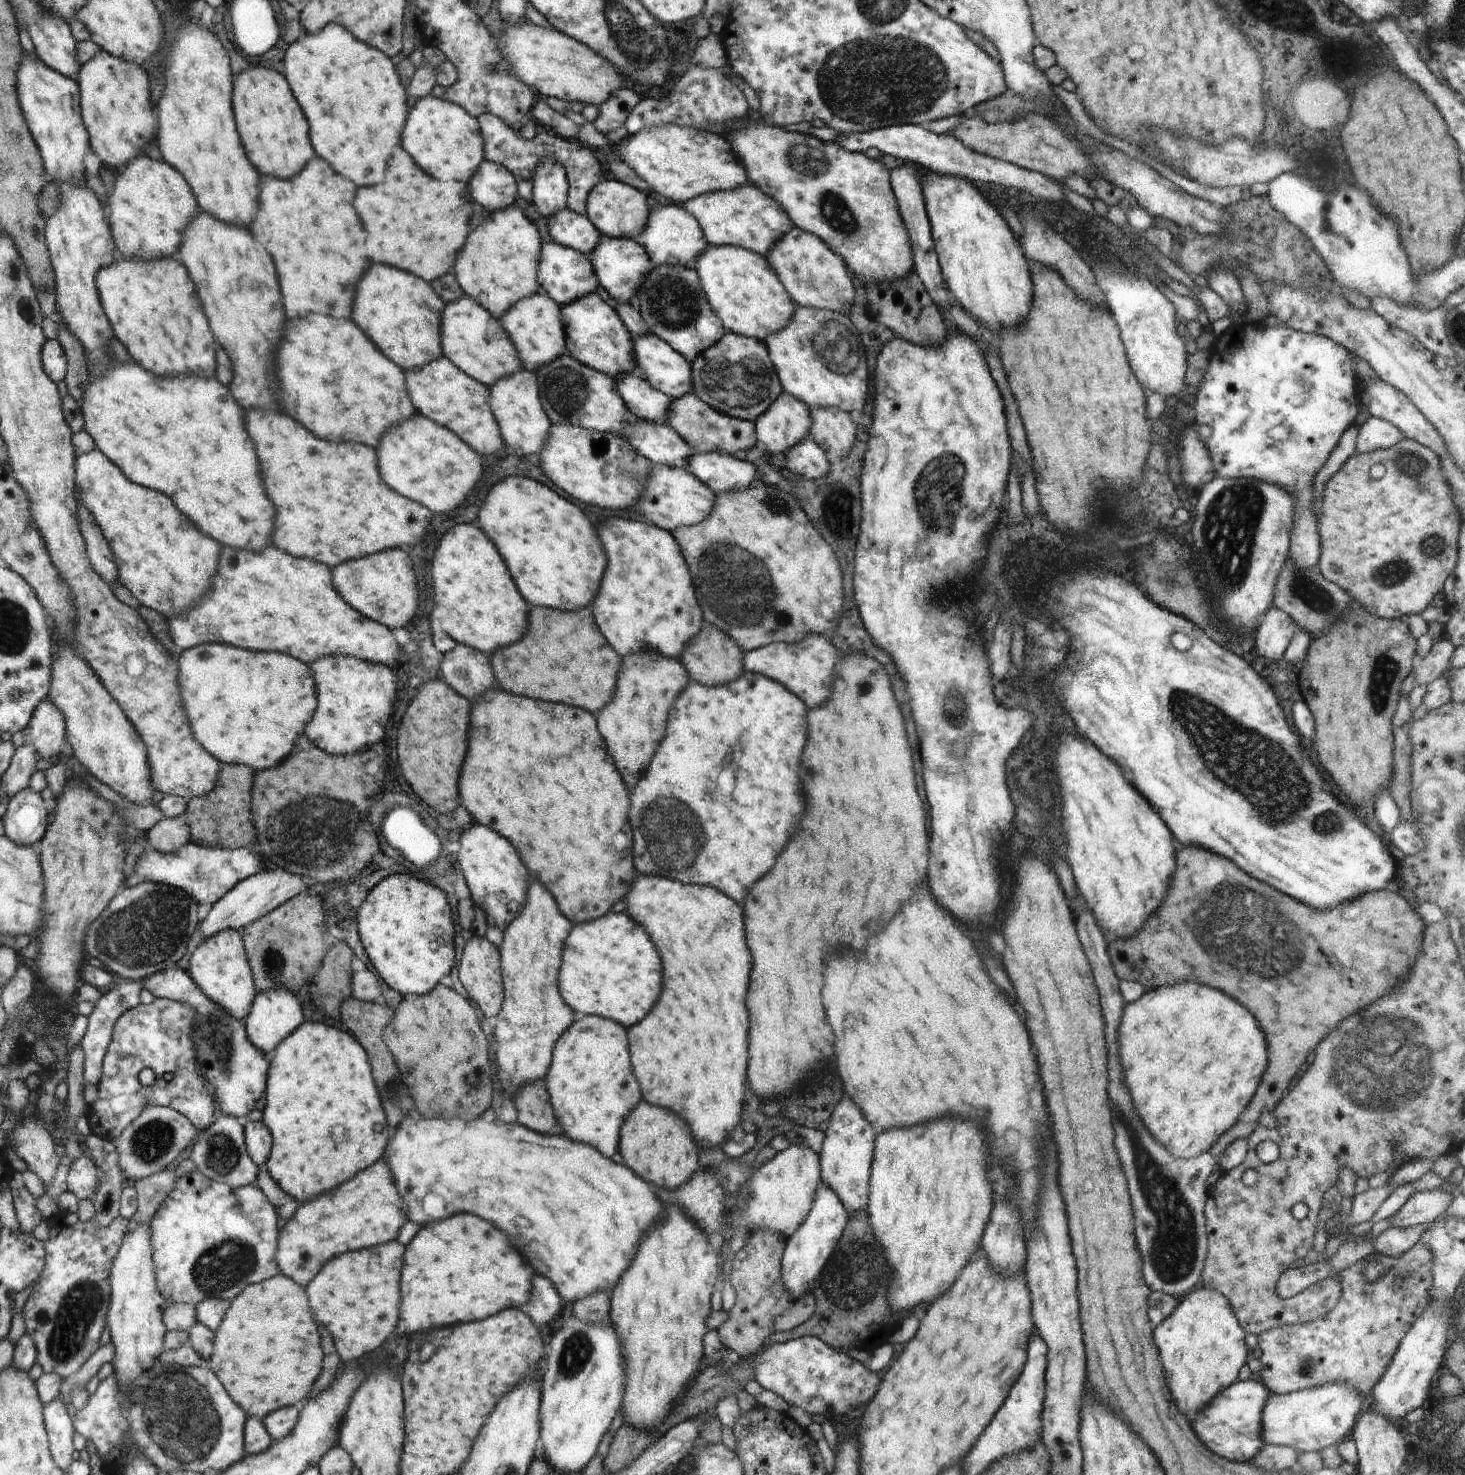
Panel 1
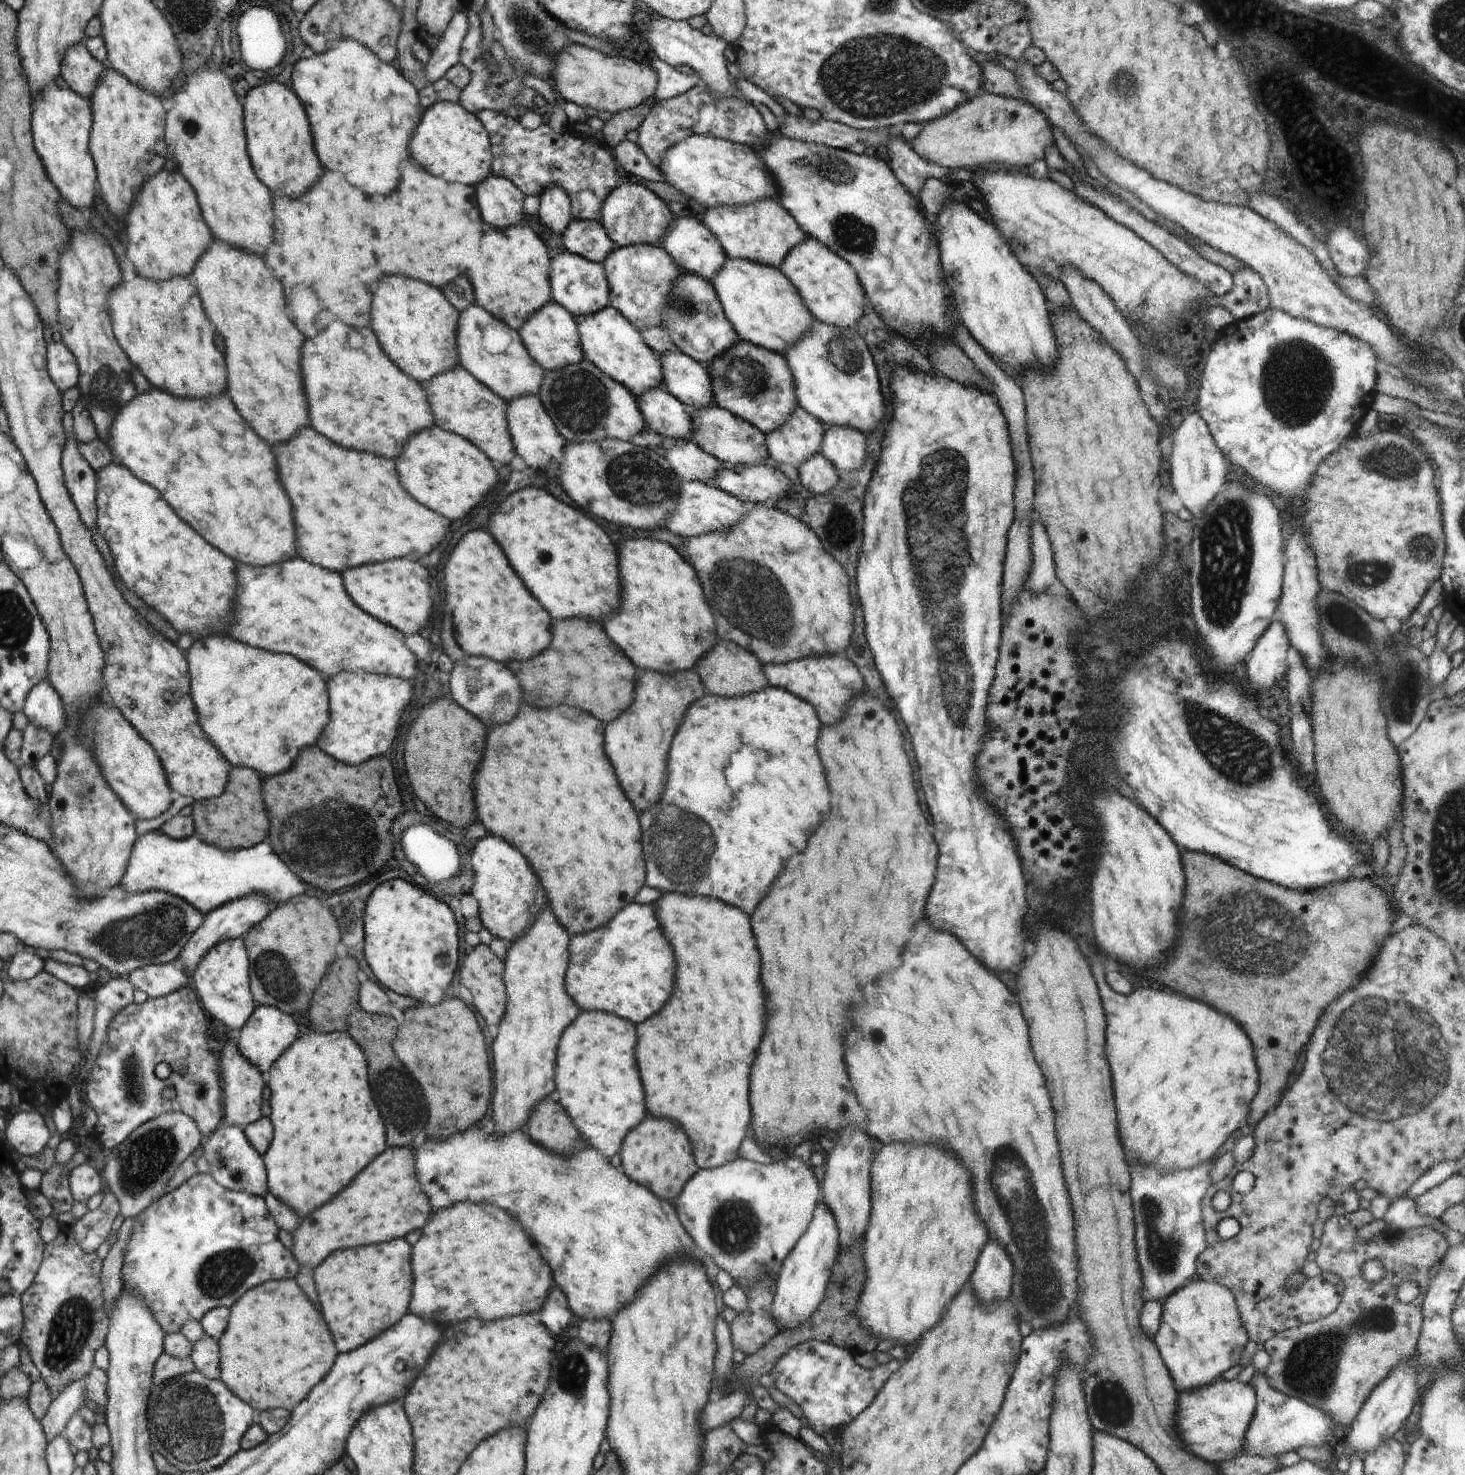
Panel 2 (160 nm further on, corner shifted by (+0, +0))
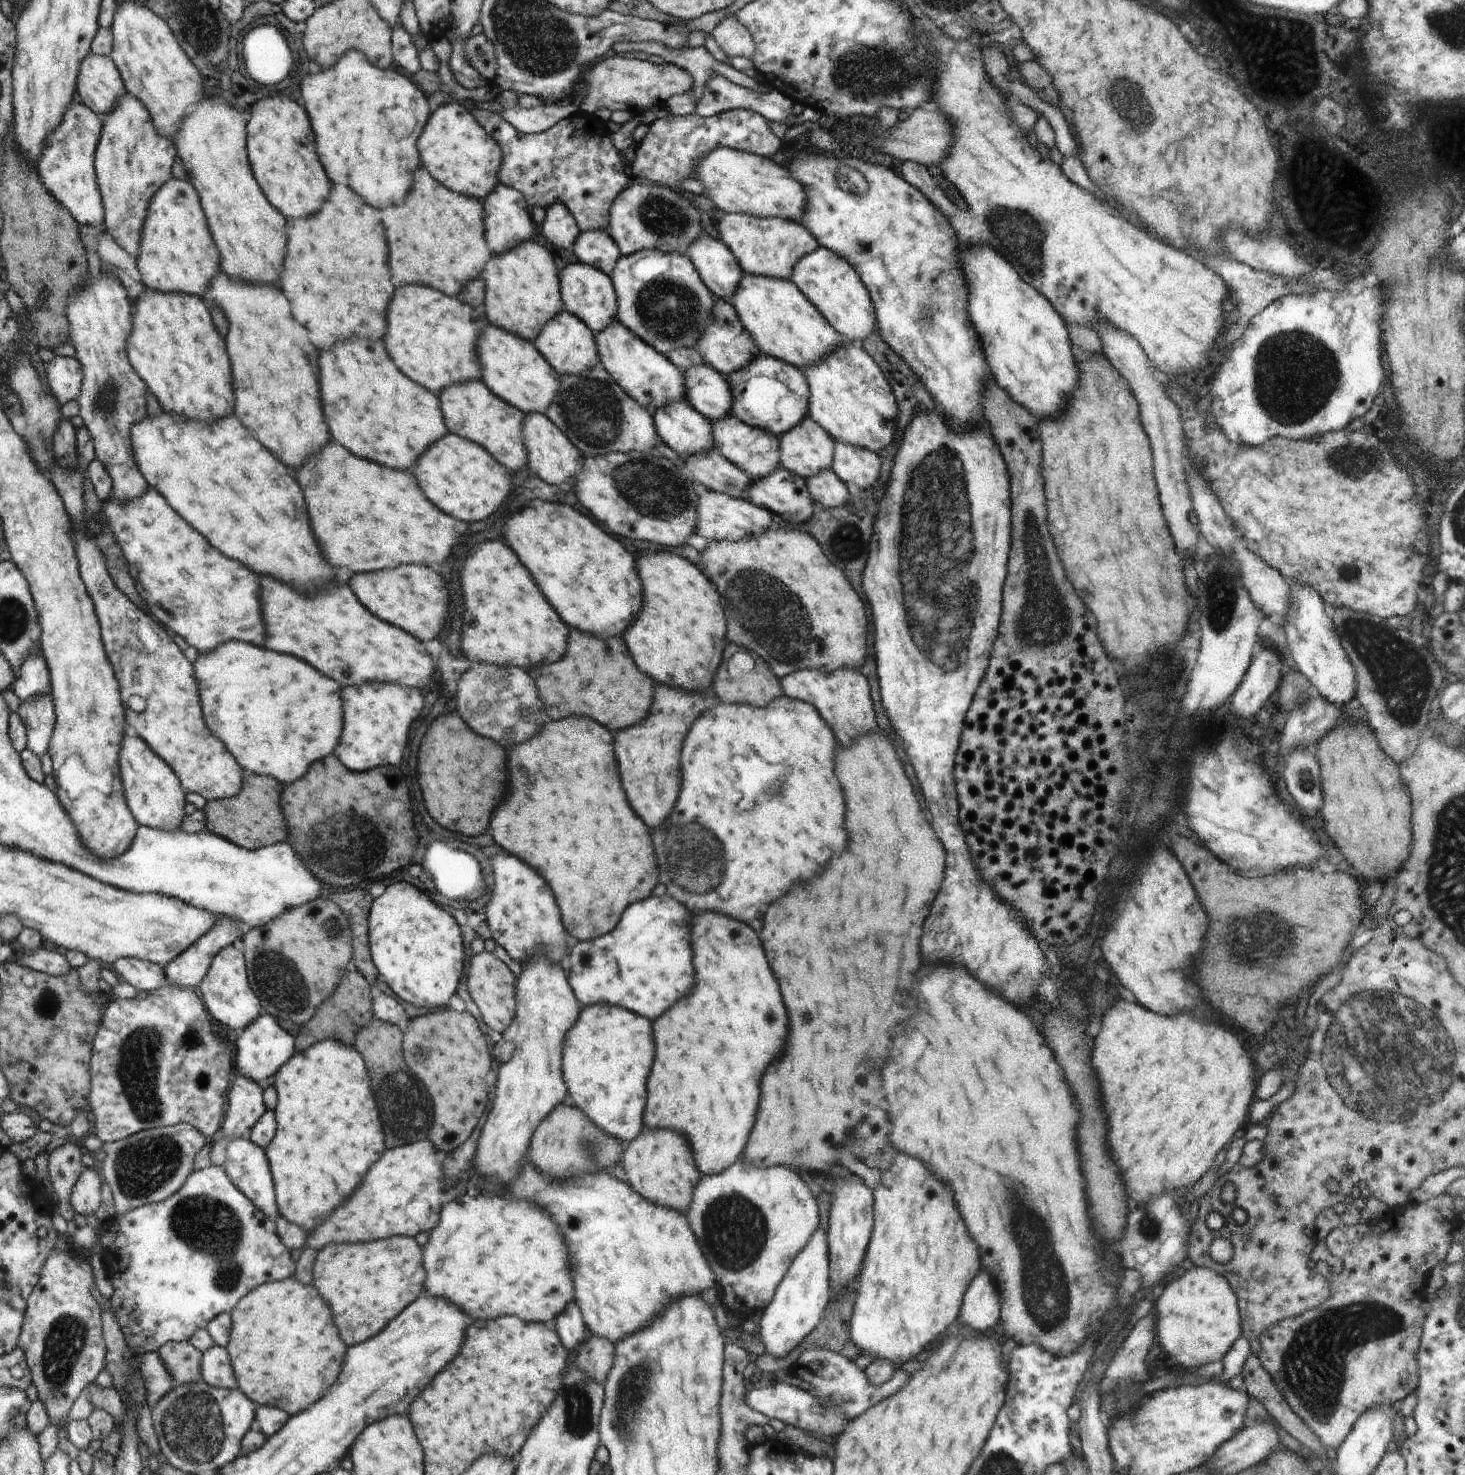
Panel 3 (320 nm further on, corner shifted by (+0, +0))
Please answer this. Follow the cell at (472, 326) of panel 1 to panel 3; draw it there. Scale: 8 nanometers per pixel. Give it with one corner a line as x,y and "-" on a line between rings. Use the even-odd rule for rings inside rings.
491,322
483,329
477,345
482,381
496,396
523,413
546,414
559,392
562,375
544,358
532,341
509,333

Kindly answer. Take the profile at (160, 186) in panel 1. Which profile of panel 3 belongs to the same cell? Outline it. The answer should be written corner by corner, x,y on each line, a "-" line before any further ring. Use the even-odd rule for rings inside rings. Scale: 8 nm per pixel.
171,180
168,184
164,184
160,192
153,197
152,204
149,205
146,224
144,224
137,267
142,274
141,283
152,291
196,296
206,294
206,290
209,290
212,282
221,274
222,256
203,212
202,200
195,185
190,184
190,181

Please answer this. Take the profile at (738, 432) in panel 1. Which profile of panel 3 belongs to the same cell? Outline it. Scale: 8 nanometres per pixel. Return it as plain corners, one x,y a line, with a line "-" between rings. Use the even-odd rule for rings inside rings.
735,416
724,417
713,422
715,448
732,464
747,472
754,479
762,479
780,468
779,437
761,428
748,426

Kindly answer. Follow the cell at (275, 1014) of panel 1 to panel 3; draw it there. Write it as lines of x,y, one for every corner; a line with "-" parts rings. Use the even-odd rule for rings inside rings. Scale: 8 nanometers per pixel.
266,1012
259,1016
254,1024
245,1028
238,1040
234,1040
234,1042
236,1042
234,1046
237,1050
236,1066
238,1072
257,1083
274,1076
278,1072
278,1068
282,1068
289,1062
292,1054
295,1054
294,1048
296,1048
294,1038
288,1032
284,1032
278,1026
278,1022
272,1018
272,1015

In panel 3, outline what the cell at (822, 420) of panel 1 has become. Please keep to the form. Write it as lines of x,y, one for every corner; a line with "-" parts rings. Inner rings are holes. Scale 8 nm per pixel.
836,442
831,470
845,483
854,483
861,491
872,488
881,473
881,458
878,454

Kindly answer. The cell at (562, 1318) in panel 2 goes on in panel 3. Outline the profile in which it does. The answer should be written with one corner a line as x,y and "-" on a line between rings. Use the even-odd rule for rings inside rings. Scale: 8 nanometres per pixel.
576,1302
570,1303
566,1310
555,1318
552,1326
556,1327
556,1332
569,1349
574,1350
578,1344
586,1340
587,1326

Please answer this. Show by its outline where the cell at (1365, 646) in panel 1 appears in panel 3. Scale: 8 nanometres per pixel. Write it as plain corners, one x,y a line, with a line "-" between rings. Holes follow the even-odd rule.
1345,715
1341,719
1341,724
1326,738
1320,740
1318,748
1324,792
1324,804
1320,811
1328,836
1338,844
1346,864
1352,866
1352,873
1364,876
1368,880
1386,880
1391,873
1396,873
1403,867
1412,850
1412,801
1408,787
1403,783
1398,764
1380,748
1369,724
1356,723
1353,719
1346,719

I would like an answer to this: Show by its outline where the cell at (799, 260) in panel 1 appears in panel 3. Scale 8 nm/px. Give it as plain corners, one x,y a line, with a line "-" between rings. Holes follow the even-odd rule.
819,246
814,252
804,255
795,264
789,280
848,342
862,343
878,328
874,305
856,269
826,247

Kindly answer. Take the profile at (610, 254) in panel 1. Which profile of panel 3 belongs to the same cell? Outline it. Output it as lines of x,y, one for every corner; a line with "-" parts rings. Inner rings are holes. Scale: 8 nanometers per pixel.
658,249
636,251
628,256
622,255
609,276
619,299
618,320
627,329
631,329
636,336
663,355
676,349
684,347
694,349
697,346
711,321
712,309
717,297
714,297
703,283
688,255
663,253

